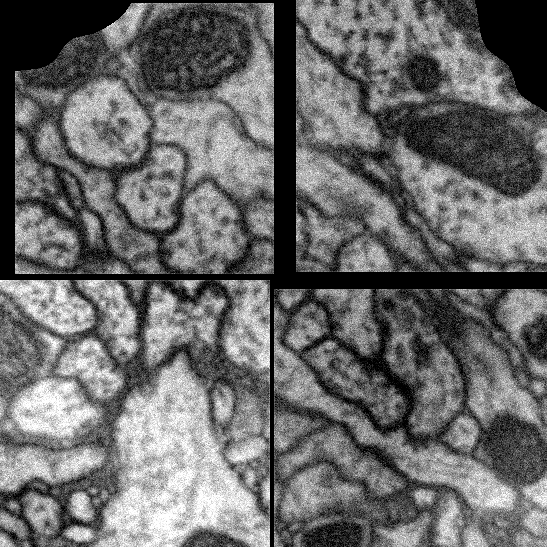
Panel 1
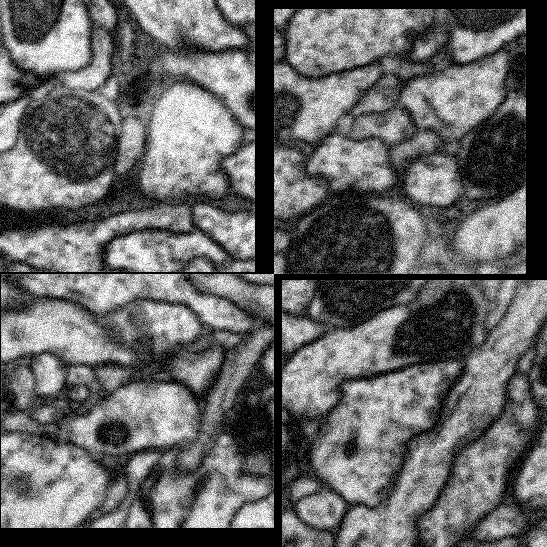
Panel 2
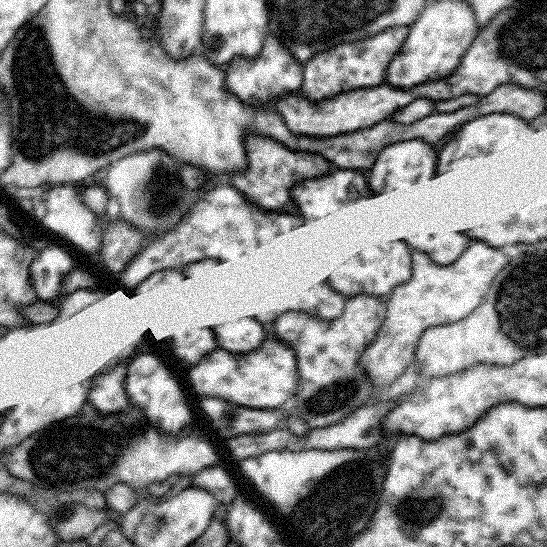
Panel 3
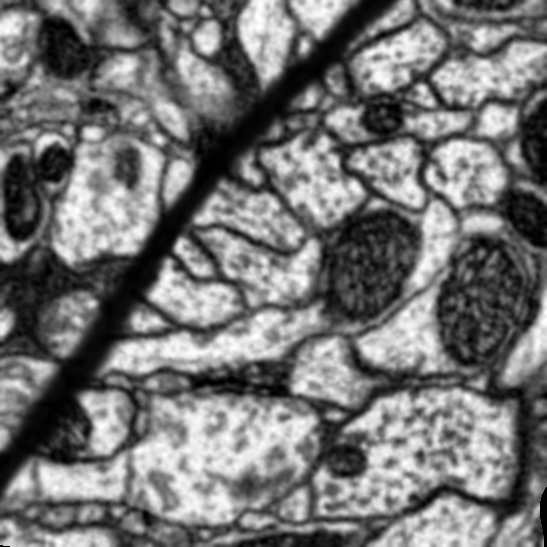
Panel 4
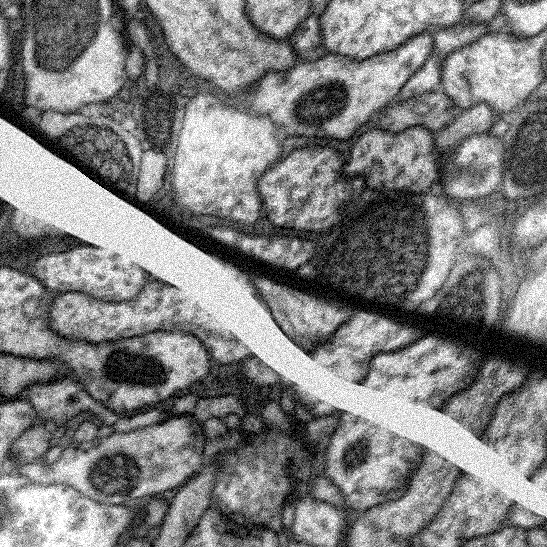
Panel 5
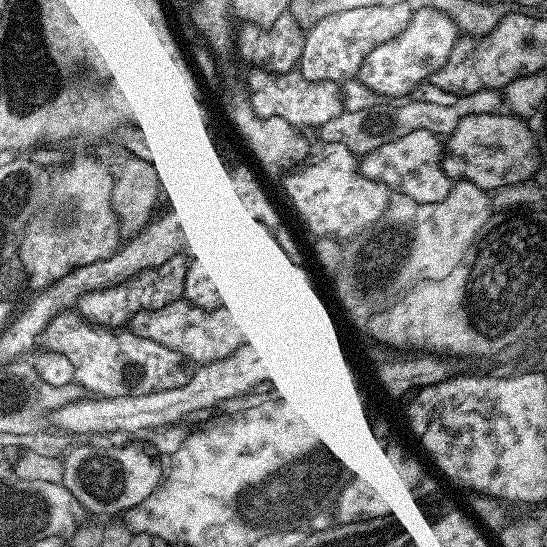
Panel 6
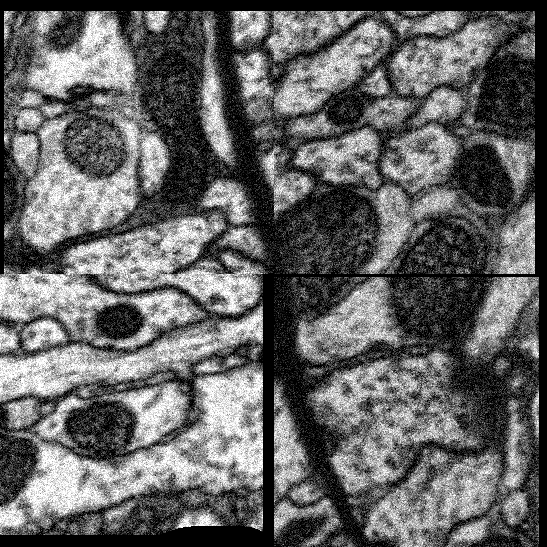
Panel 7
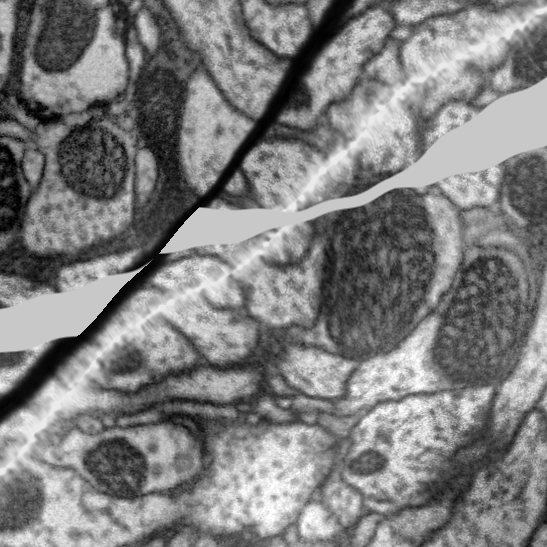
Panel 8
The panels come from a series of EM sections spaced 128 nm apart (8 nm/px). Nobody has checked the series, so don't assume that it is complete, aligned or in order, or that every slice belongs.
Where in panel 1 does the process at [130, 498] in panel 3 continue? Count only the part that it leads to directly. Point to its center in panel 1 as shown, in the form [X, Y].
[538, 386]

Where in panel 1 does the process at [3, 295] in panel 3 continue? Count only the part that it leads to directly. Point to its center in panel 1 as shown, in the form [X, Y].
[395, 540]

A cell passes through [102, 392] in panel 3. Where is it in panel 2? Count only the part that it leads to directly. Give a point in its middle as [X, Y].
[51, 375]

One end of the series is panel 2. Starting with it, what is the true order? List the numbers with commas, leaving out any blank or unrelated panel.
2, 5, 8, 7, 4, 6, 1, 3

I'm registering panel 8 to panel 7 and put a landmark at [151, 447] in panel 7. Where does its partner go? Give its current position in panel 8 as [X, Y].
[161, 492]

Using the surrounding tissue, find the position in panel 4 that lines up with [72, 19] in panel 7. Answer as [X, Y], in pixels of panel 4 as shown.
[116, 26]

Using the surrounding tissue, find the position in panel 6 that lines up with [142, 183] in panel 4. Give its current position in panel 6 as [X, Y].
[102, 188]

